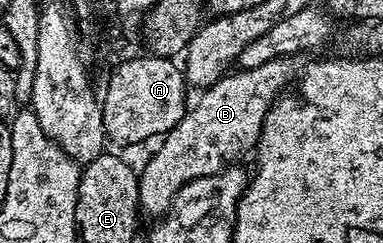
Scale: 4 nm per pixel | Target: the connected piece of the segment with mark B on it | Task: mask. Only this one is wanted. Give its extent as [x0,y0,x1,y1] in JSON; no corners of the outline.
[137,57,294,219]

